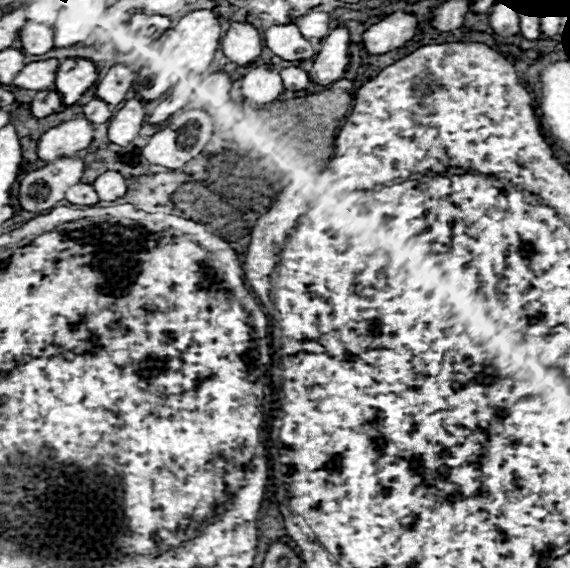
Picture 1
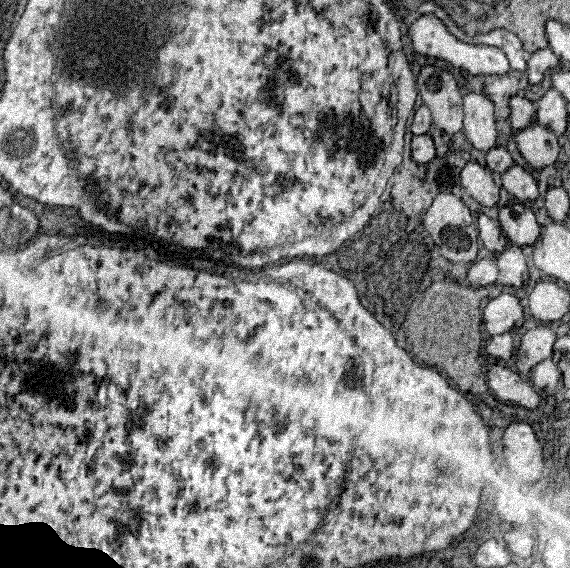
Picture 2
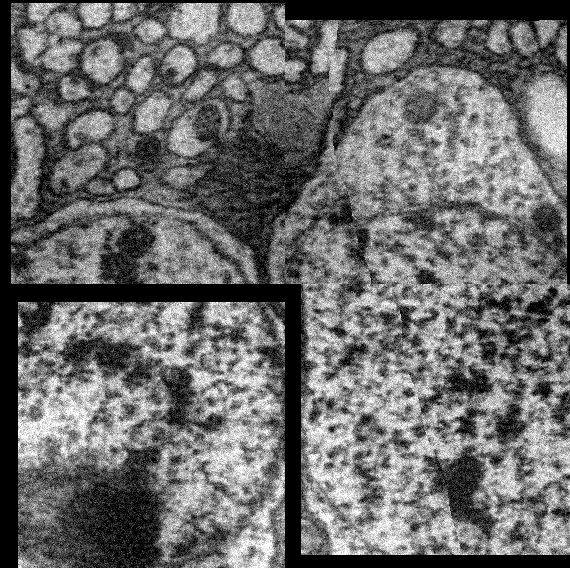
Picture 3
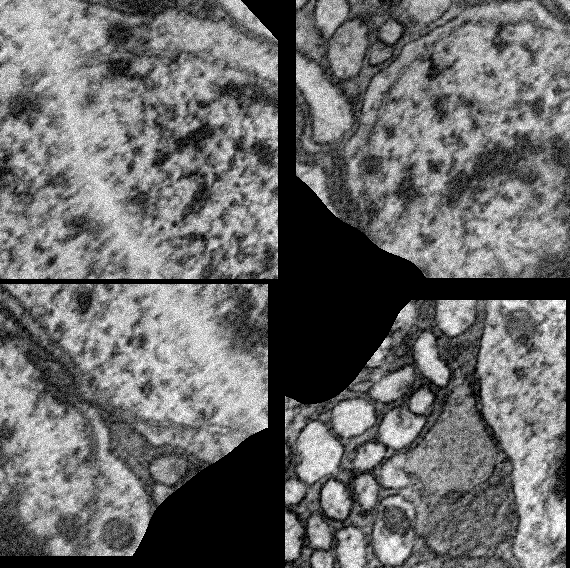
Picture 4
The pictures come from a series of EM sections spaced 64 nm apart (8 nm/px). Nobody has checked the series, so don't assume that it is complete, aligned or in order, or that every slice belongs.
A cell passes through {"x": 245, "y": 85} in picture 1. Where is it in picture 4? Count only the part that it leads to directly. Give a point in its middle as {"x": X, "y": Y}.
{"x": 400, "y": 429}

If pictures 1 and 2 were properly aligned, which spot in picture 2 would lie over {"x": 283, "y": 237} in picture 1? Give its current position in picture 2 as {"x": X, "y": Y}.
{"x": 330, "y": 304}

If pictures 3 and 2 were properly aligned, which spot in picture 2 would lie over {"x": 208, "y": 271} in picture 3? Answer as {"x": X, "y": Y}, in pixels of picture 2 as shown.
{"x": 313, "y": 206}

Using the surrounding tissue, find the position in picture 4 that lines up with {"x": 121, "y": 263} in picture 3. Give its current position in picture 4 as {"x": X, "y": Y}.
{"x": 445, "y": 98}

